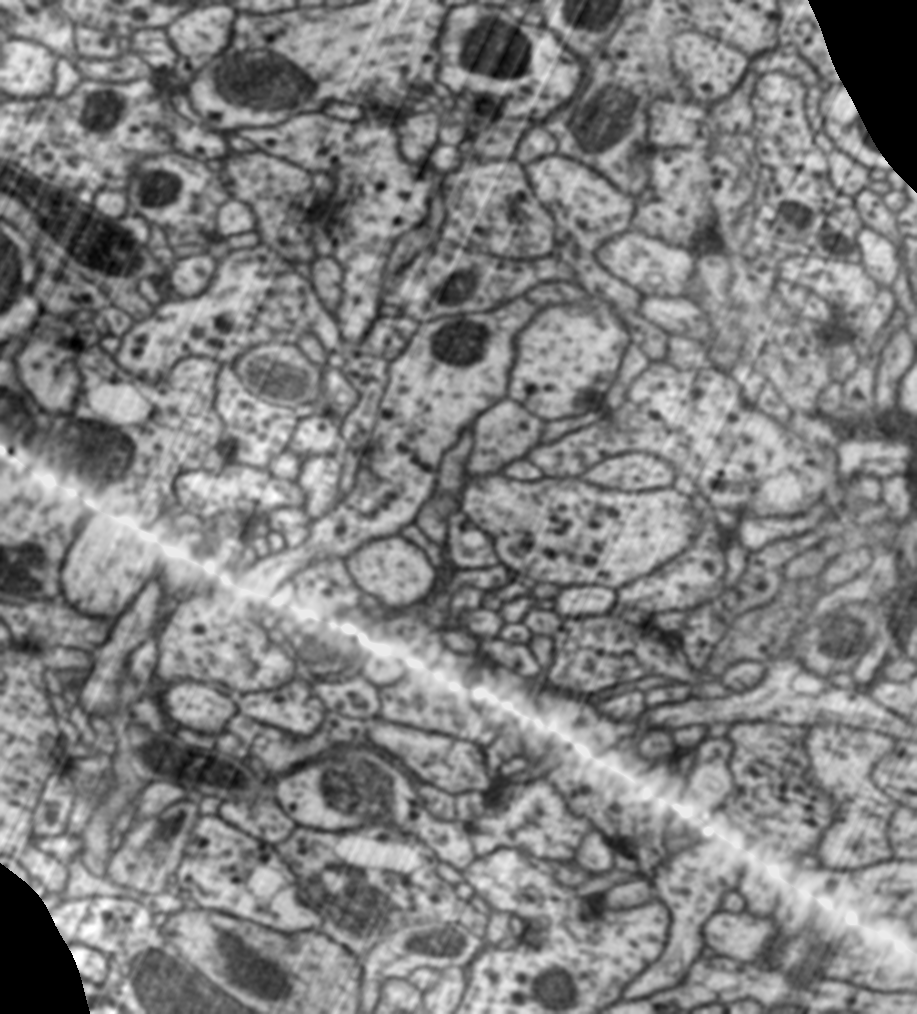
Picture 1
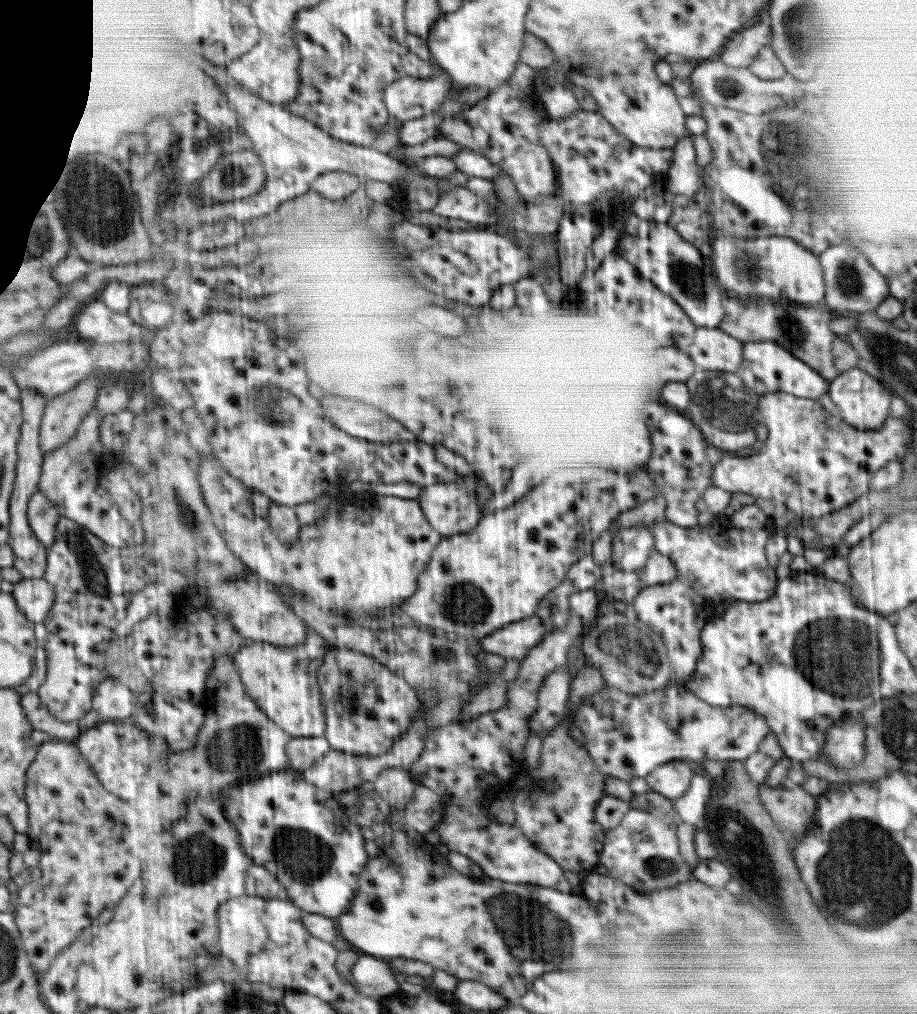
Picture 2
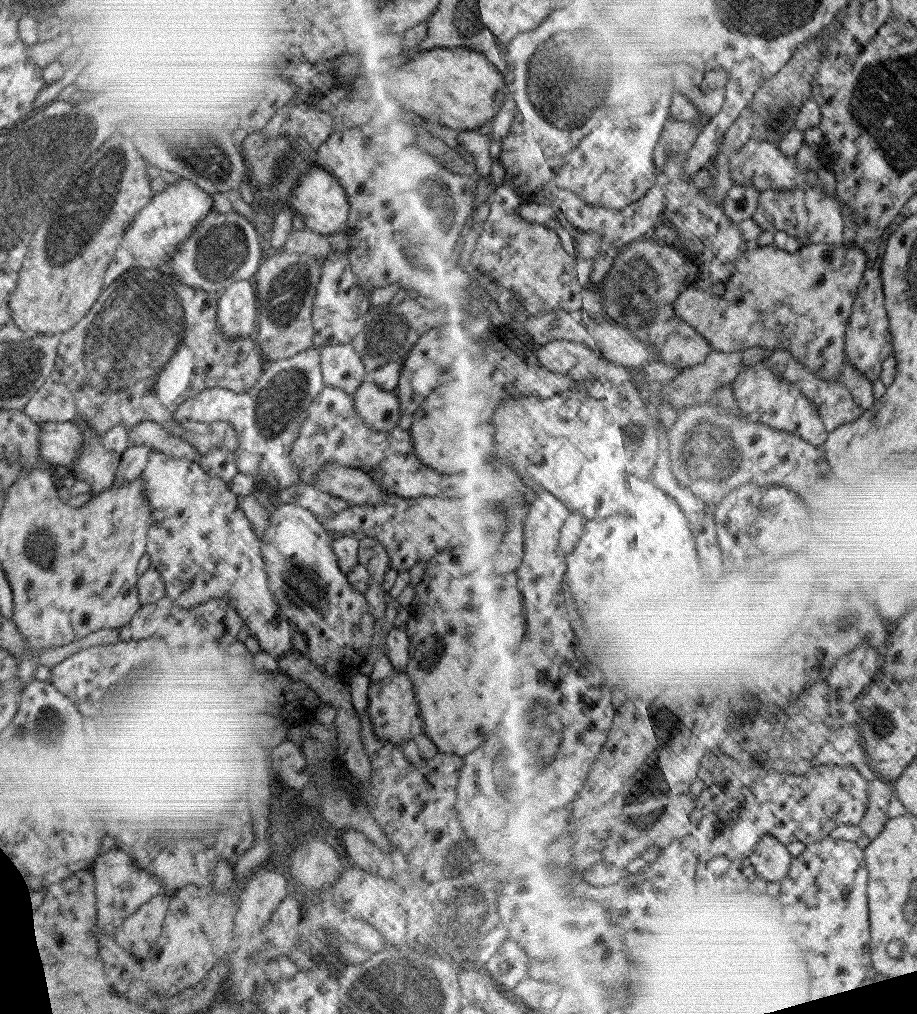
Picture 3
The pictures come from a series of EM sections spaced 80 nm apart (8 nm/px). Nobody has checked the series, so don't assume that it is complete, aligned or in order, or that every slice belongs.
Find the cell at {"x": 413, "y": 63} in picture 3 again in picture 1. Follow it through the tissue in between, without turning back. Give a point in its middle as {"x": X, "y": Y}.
{"x": 103, "y": 571}

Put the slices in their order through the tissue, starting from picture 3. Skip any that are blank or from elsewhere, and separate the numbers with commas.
3, 2, 1

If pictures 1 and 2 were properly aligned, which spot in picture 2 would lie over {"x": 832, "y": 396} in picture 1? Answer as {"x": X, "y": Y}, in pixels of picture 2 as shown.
{"x": 138, "y": 403}

